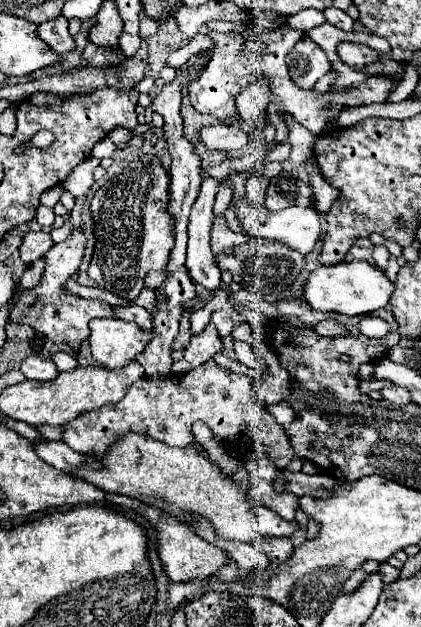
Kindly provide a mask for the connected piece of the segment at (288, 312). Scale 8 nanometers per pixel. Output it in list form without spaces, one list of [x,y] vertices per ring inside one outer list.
[[[302,298],[280,300],[280,302],[276,302],[276,308],[280,310],[282,316],[298,316],[300,320],[310,322],[310,324],[324,320],[324,314],[322,312],[310,312],[310,308],[306,308],[306,304],[302,304]]]

